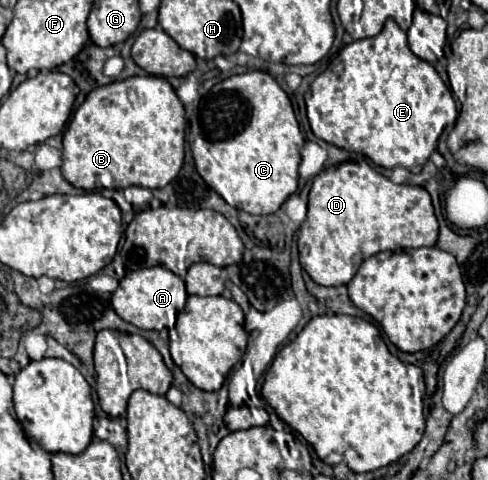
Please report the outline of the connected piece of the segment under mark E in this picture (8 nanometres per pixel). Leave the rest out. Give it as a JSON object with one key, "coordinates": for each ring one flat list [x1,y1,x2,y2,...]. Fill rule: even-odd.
{"coordinates":[[387,20,385,28,377,36,347,44,339,52,339,56,327,66,327,70,311,82,309,92,305,94,305,104,311,130,317,138,343,150,361,152,377,166,403,166,409,172,421,172,431,152,437,150,437,140,441,132,448,124,457,120,457,105,451,90,445,86,431,64,419,60,409,50,407,34,393,20]]}

